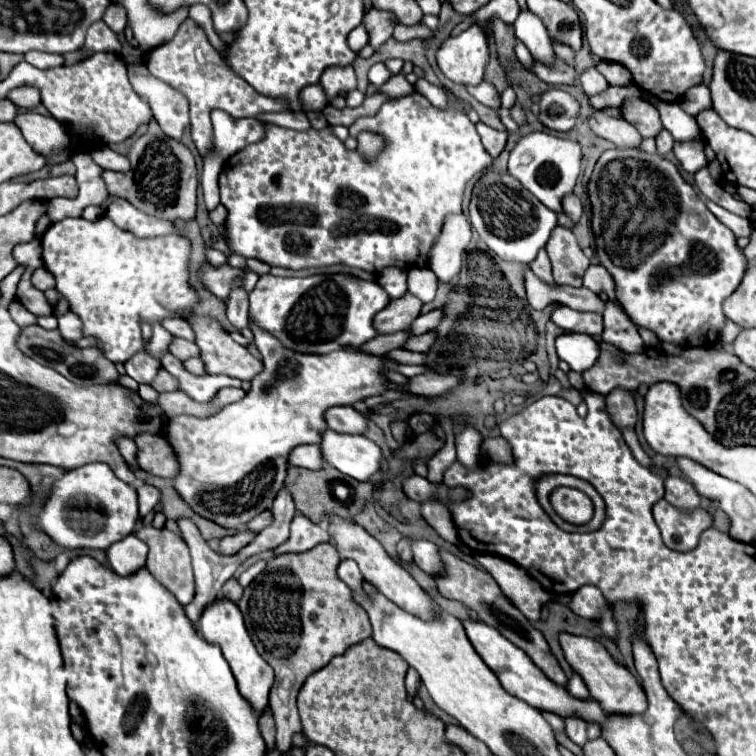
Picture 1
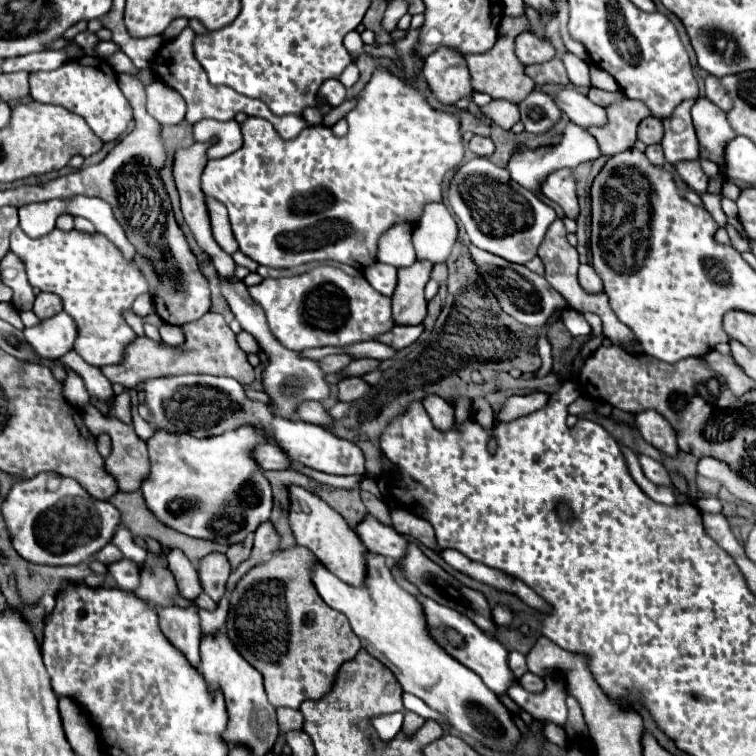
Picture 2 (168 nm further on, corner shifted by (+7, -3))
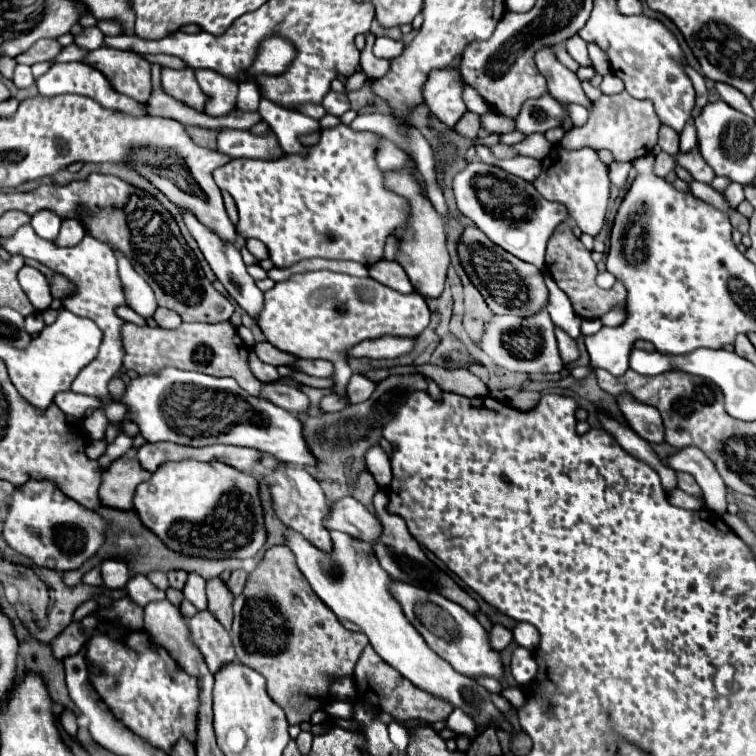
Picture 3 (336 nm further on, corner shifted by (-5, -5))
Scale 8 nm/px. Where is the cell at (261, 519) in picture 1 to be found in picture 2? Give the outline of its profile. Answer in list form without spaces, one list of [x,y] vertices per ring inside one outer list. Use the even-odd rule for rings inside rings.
[[[248,536],[242,544],[234,544],[230,546],[230,550],[226,552],[226,558],[230,562],[230,568],[236,570],[242,562],[246,562],[250,558],[250,550],[252,550],[252,538]]]

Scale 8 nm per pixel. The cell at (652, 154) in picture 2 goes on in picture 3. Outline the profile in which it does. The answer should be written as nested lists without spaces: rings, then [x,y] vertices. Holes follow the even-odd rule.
[[[660,152],[658,156],[656,156],[656,166],[654,166],[654,172],[658,174],[658,176],[666,176],[668,172],[672,172],[674,170],[674,166],[676,166],[676,158],[674,156],[670,156],[670,154],[666,154],[666,152]]]

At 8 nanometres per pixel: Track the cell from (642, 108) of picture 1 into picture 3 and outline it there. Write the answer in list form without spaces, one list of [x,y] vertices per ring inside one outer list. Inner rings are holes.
[[[662,124],[662,126],[660,126],[660,132],[658,132],[658,146],[660,146],[664,152],[676,156],[676,154],[678,154],[678,132],[672,130],[670,126]]]

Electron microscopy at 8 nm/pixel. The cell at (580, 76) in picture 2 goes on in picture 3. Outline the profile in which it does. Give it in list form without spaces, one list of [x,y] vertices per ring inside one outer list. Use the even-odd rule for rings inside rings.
[[[576,34],[572,38],[568,38],[568,42],[564,44],[566,50],[570,52],[570,56],[580,64],[580,66],[592,66],[590,58],[588,58],[588,50],[586,50],[586,42]]]

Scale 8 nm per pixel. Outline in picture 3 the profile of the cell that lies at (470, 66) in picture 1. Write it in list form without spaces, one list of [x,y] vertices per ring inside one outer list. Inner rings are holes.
[[[446,66],[442,70],[432,70],[424,86],[424,102],[444,124],[454,126],[466,112],[462,90],[464,78],[456,68]]]

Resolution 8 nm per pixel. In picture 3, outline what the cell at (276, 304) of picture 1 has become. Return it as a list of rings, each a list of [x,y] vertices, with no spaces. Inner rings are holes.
[[[304,272],[304,274],[296,274],[284,282],[276,282],[276,286],[272,290],[268,290],[264,294],[264,310],[260,312],[258,318],[258,326],[262,328],[266,340],[270,344],[274,344],[278,350],[290,352],[298,358],[326,358],[334,365],[334,392],[344,394],[346,392],[346,384],[352,376],[352,370],[348,364],[348,356],[346,352],[360,344],[362,340],[370,340],[370,338],[378,338],[384,334],[392,334],[392,336],[418,336],[430,322],[430,310],[428,304],[422,296],[414,294],[400,294],[394,292],[392,288],[382,286],[380,282],[372,280],[372,278],[356,278],[356,276],[348,276],[348,274],[338,274],[338,272]]]

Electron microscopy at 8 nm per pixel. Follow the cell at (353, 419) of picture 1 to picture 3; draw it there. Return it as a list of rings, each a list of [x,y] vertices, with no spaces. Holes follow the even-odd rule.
[[[264,384],[264,388],[260,390],[260,396],[268,398],[276,406],[292,414],[302,414],[302,412],[308,412],[310,408],[308,396],[302,390],[294,386],[286,386],[286,384]]]

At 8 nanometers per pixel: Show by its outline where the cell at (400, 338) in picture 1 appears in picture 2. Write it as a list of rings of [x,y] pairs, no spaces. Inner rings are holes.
[[[344,354],[342,356],[324,356],[320,360],[320,366],[326,374],[334,374],[334,372],[340,372],[342,368],[346,368],[350,362],[352,362],[352,358],[344,356]]]

